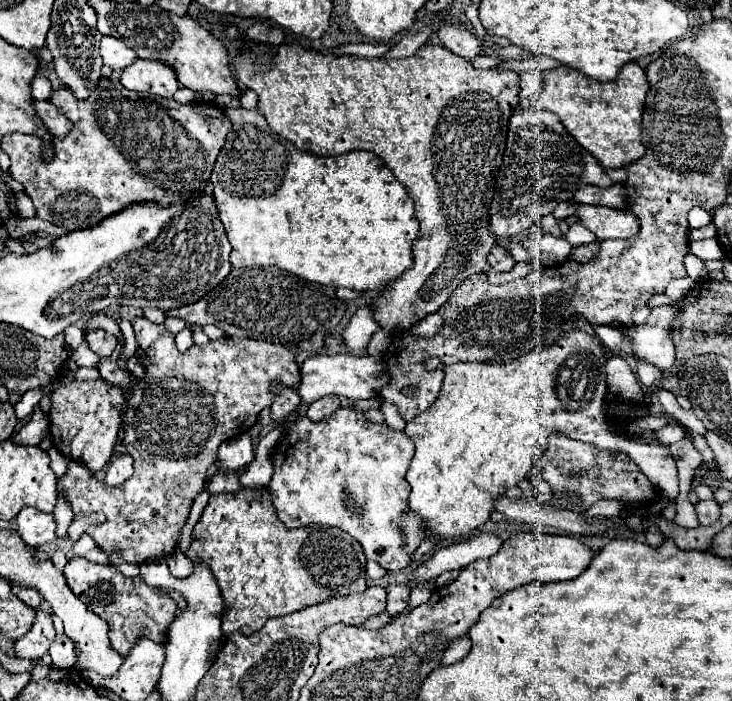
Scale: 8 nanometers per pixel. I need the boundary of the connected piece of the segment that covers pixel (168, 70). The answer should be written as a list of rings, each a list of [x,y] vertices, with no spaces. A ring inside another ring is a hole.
[[[136,58],[120,76],[122,86],[136,92],[150,92],[160,98],[172,98],[180,88],[178,76],[172,66],[158,60]]]

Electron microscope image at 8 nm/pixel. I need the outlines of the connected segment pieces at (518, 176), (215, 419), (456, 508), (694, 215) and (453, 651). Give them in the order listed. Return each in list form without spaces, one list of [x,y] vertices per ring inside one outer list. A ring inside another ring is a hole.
[[[516,108],[508,124],[504,162],[498,172],[494,202],[490,204],[492,232],[496,236],[520,234],[544,214],[550,214],[558,202],[572,200],[574,192],[586,184],[608,188],[612,186],[612,180],[604,174],[598,160],[576,144],[556,114],[534,108]]]
[[[140,316],[132,322],[132,326],[138,346],[146,352],[146,360],[142,362],[146,368],[146,378],[142,384],[138,382],[134,386],[122,426],[126,450],[134,458],[134,474],[120,486],[108,486],[106,482],[100,482],[86,466],[82,466],[82,462],[72,460],[68,464],[68,472],[58,478],[58,494],[72,504],[74,516],[94,512],[102,512],[106,516],[106,522],[94,524],[86,530],[104,552],[120,548],[126,562],[142,564],[164,560],[174,554],[192,502],[204,490],[206,470],[218,458],[218,446],[224,440],[248,432],[258,420],[262,408],[270,406],[272,394],[268,384],[272,380],[278,380],[286,386],[296,386],[300,370],[294,354],[282,344],[226,336],[204,346],[190,346],[186,352],[180,352],[174,344],[174,336],[164,328],[164,324],[154,324]]]
[[[570,330],[550,348],[532,350],[530,354],[524,354],[508,364],[452,364],[444,368],[444,382],[436,402],[404,428],[406,436],[416,446],[414,460],[406,472],[406,480],[412,488],[408,510],[422,518],[424,538],[448,542],[468,536],[486,524],[496,500],[504,496],[508,488],[526,478],[534,458],[546,450],[546,438],[552,432],[564,432],[570,438],[594,444],[602,450],[626,452],[642,474],[646,474],[648,480],[664,492],[664,496],[674,500],[678,496],[678,474],[668,448],[642,444],[612,432],[604,406],[604,364],[606,356],[602,354],[600,342],[584,330]]]
[[[696,206],[688,214],[688,222],[690,222],[690,228],[702,228],[702,226],[708,226],[712,222],[712,218],[710,218],[710,212]]]
[[[460,638],[460,640],[456,640],[456,642],[444,652],[440,666],[452,666],[452,664],[460,662],[460,660],[468,654],[468,650],[470,650],[470,638]]]

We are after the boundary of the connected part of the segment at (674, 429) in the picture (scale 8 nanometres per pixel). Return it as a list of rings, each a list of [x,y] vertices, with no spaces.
[[[668,424],[668,426],[664,426],[662,430],[658,430],[656,434],[658,434],[658,440],[660,440],[662,444],[670,446],[670,444],[678,442],[678,440],[684,436],[684,430],[682,430],[680,424]]]

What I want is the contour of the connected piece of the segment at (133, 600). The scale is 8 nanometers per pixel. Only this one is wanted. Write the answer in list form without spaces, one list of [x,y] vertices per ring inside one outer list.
[[[70,558],[64,568],[70,590],[110,626],[110,642],[118,654],[126,656],[138,636],[146,634],[156,642],[166,640],[166,630],[176,616],[176,602],[160,588],[148,586],[140,576],[126,578],[112,566],[100,566],[86,558]]]

